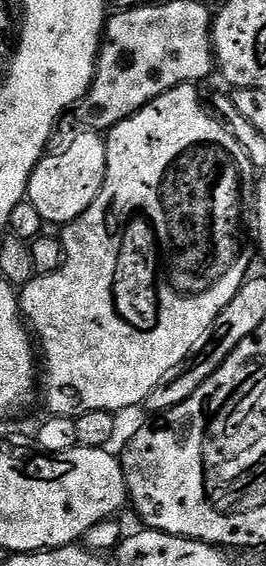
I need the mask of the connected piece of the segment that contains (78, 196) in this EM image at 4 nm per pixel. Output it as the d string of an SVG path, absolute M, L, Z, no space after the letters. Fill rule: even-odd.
M89 129L79 132L63 151L43 155L32 173L28 201L36 205L36 213L40 213L42 222L54 221L65 225L76 221L76 217L83 215L102 192L106 180L105 138Z

